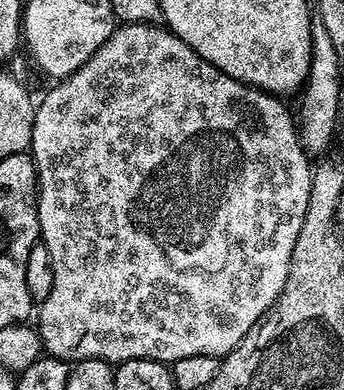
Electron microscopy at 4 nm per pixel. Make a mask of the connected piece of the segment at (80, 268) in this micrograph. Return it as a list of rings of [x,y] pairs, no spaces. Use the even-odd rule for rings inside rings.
[[[124,23],[119,27],[113,28],[110,39],[106,39],[106,43],[102,43],[102,47],[98,47],[98,51],[94,51],[94,55],[90,55],[90,59],[86,59],[86,63],[82,63],[82,67],[78,67],[78,71],[74,71],[70,76],[57,80],[53,84],[56,86],[41,101],[39,99],[36,105],[30,156],[32,162],[36,165],[36,187],[38,190],[36,210],[38,211],[38,223],[40,224],[40,241],[50,255],[50,267],[54,271],[54,287],[50,287],[50,295],[38,309],[38,317],[40,313],[38,332],[43,352],[49,357],[56,357],[59,361],[67,361],[69,363],[86,360],[104,360],[109,363],[119,363],[121,361],[163,361],[165,363],[173,363],[172,361],[184,361],[187,357],[223,358],[224,354],[230,352],[241,341],[246,335],[246,331],[250,331],[250,327],[254,327],[254,323],[278,299],[282,287],[286,283],[291,251],[294,250],[295,240],[298,239],[298,233],[302,229],[304,216],[307,211],[307,201],[310,199],[313,166],[311,164],[308,165],[310,159],[304,149],[301,148],[301,143],[298,140],[298,129],[294,124],[293,118],[292,121],[288,118],[287,111],[276,102],[279,100],[275,96],[243,85],[233,77],[226,76],[226,74],[218,71],[210,63],[203,61],[175,33],[164,27],[155,29],[156,27],[152,23]],[[158,169],[166,169],[166,171],[172,171],[172,169],[178,171],[180,169],[184,173],[184,177],[190,171],[190,177],[184,179],[184,183],[180,183],[180,181],[174,181],[174,183],[170,181],[168,183],[168,179],[156,179],[154,177]]]

